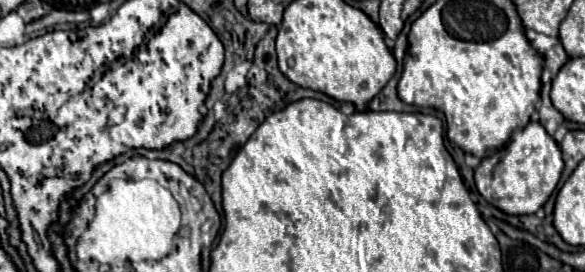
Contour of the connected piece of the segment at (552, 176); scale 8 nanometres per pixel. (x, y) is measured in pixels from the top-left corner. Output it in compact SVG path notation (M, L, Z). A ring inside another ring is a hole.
M528 123L524 129L516 131L512 139L506 147L480 161L480 165L474 169L474 181L478 193L490 205L510 215L530 215L536 213L556 189L564 161L558 143L546 133L540 123Z

